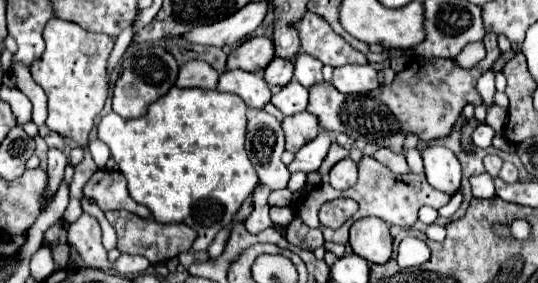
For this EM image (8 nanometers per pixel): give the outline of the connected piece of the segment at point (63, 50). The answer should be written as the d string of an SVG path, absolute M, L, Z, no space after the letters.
M55 16L45 24L43 38L45 38L45 52L41 54L41 58L37 58L31 64L31 76L47 94L49 116L47 116L45 124L49 130L55 130L61 136L73 138L85 150L83 162L75 168L75 176L69 186L69 206L63 214L63 218L67 222L75 222L83 212L81 210L83 186L97 170L91 154L89 154L89 148L87 148L87 136L93 128L93 118L103 110L103 104L107 98L107 90L109 90L107 58L113 50L115 40L109 36L103 36L103 34L93 34L89 30L83 30L77 24L65 22Z

